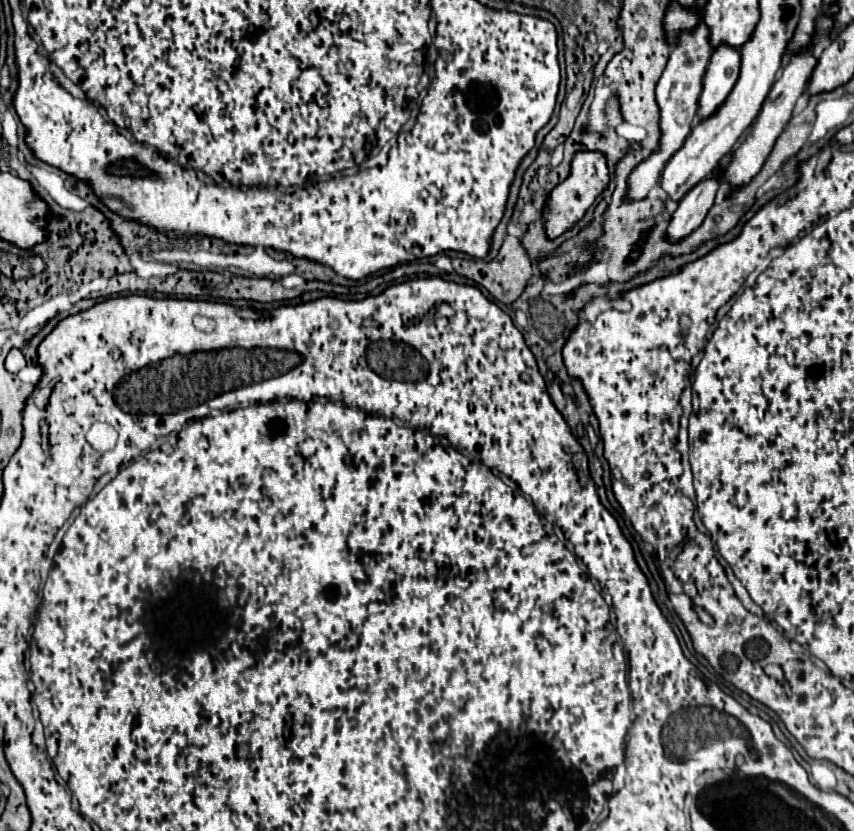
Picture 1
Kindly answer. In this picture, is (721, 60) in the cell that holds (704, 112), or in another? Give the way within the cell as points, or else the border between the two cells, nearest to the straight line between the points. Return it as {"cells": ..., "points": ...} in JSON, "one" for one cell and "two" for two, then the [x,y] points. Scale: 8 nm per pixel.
{"cells":"one","points":[[712,86]]}

